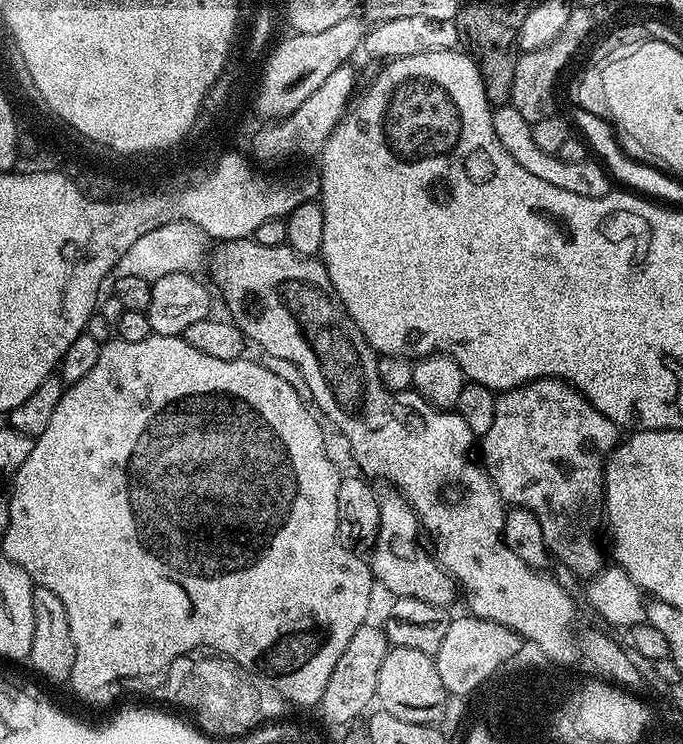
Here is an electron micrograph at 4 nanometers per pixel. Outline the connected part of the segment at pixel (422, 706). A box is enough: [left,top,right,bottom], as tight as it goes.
[375,646,450,724]

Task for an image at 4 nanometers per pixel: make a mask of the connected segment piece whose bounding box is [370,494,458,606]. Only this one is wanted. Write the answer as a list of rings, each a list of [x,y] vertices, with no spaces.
[[[391,494],[379,501],[380,528],[377,529],[372,548],[370,567],[375,583],[380,584],[393,597],[418,598],[422,602],[430,602],[448,606],[452,599],[457,599],[458,588],[451,576],[436,563],[435,559],[419,544],[416,539],[422,536],[420,521],[416,519],[416,511],[408,501],[399,494]]]

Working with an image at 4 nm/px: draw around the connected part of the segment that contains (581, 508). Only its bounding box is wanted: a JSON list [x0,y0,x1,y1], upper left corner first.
[478,376,618,578]

